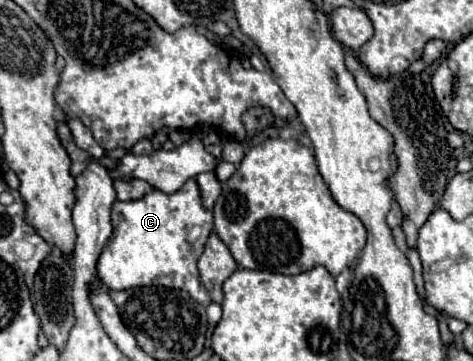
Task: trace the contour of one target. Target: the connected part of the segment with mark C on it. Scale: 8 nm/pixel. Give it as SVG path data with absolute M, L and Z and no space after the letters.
M188 179L176 193L152 189L136 201L116 201L112 205L112 235L108 237L98 263L96 275L112 291L162 285L184 289L202 305L210 303L208 291L200 285L196 261L204 251L204 241L214 229L212 213L202 207L196 179Z

